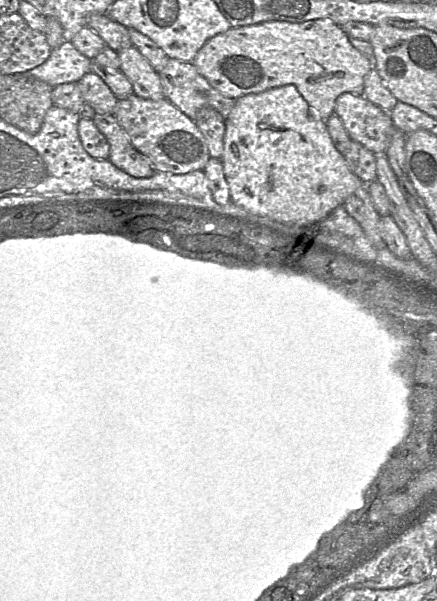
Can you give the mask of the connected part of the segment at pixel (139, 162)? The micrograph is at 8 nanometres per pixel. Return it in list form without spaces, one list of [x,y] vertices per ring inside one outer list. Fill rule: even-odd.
[[[95,113],[92,121],[110,145],[108,160],[113,165],[136,178],[148,178],[154,174],[151,162],[133,146],[113,115]]]

